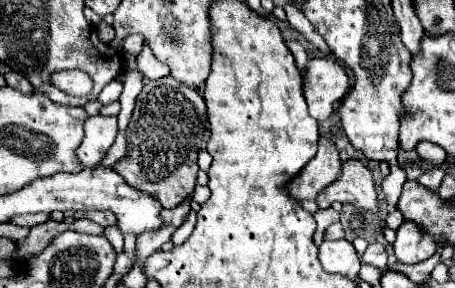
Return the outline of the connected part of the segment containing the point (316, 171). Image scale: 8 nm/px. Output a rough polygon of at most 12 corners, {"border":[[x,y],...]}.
{"border":[[329,138],[289,182],[295,200],[317,198],[341,174],[341,158]]}

